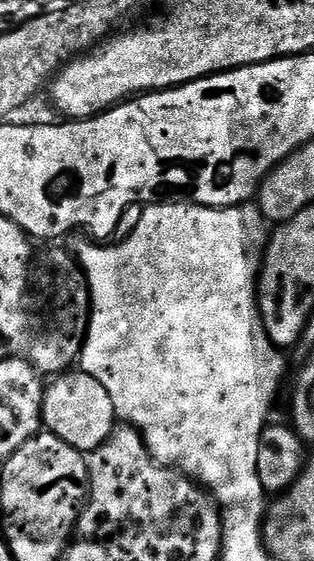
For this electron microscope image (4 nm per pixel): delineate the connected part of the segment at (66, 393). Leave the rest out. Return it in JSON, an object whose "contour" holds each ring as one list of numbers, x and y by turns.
{"contour":[[69,369,47,384,42,404,42,423,51,434,57,435,66,445,87,453,108,436,118,416,110,401,110,393,90,373]]}

